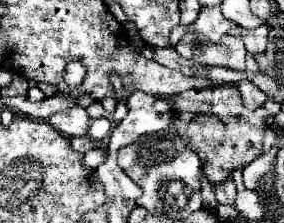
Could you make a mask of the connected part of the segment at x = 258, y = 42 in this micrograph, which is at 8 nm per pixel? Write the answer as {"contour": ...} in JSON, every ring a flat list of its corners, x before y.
{"contour":[[234,26,228,34,232,36,240,36,246,44,246,50,256,56,262,54,266,50,266,42,268,42,268,26,258,26,256,30,246,30,242,26]]}

